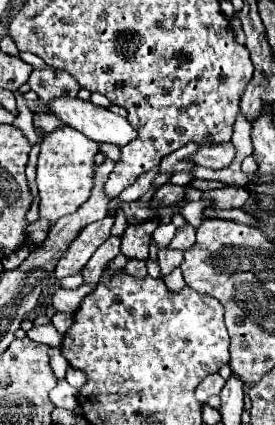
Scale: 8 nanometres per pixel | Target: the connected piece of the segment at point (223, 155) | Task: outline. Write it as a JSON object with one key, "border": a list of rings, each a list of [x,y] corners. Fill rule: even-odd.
{"border":[[[231,142],[225,144],[213,144],[213,146],[199,146],[197,152],[189,158],[195,166],[207,166],[213,170],[225,168],[231,164],[235,156],[235,148]]]}

